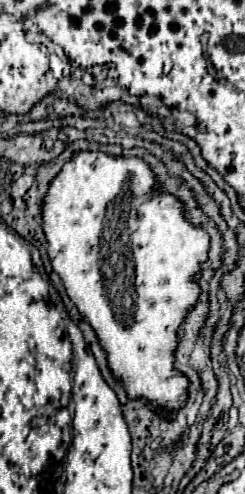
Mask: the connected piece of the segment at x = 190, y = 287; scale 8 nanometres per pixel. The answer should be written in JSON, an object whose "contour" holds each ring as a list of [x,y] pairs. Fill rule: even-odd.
{"contour":[[[88,150],[74,152],[72,158],[64,162],[62,170],[50,180],[48,192],[42,200],[42,230],[46,234],[50,264],[52,264],[54,272],[58,272],[58,276],[62,278],[66,294],[70,296],[70,300],[76,304],[76,308],[80,310],[84,320],[94,328],[100,346],[106,352],[108,368],[110,368],[112,376],[124,386],[128,398],[132,398],[132,400],[144,398],[154,408],[156,414],[164,414],[168,420],[172,420],[174,414],[178,410],[182,410],[186,406],[186,400],[188,400],[190,380],[188,380],[186,374],[182,374],[180,370],[174,368],[174,354],[176,354],[176,348],[178,348],[178,328],[184,322],[184,318],[188,316],[188,312],[196,306],[198,296],[200,296],[198,278],[202,274],[202,264],[208,260],[208,248],[210,248],[208,232],[202,230],[200,226],[194,226],[190,220],[186,220],[186,206],[176,196],[162,194],[158,190],[156,174],[152,172],[148,162],[144,162],[142,158],[136,158],[136,156],[132,156],[132,158],[128,158],[128,156],[106,156],[104,152],[88,152]]]}

